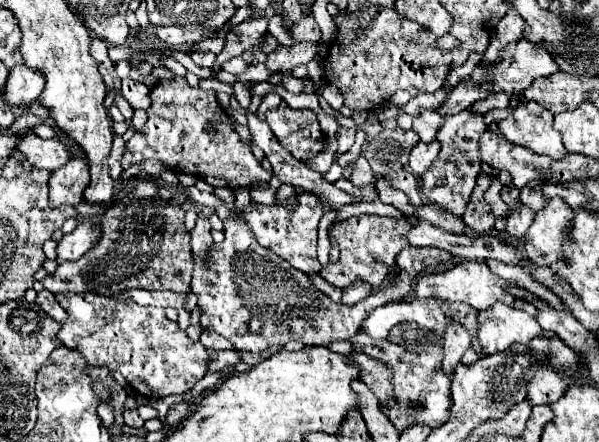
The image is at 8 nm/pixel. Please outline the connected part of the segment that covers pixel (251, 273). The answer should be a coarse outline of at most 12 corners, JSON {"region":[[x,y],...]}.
{"region":[[237,214],[193,256],[201,326],[237,350],[349,340],[417,274],[453,258],[397,254],[393,286],[347,306],[261,248]]}

